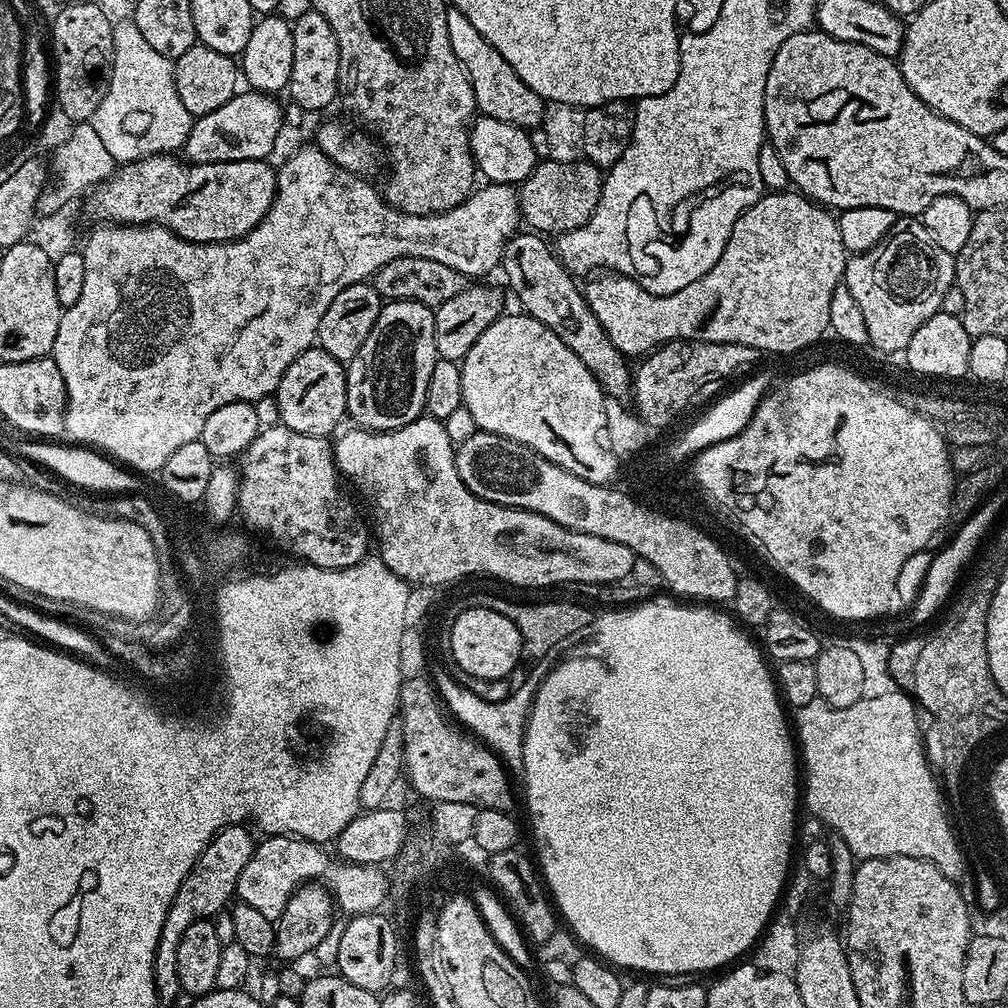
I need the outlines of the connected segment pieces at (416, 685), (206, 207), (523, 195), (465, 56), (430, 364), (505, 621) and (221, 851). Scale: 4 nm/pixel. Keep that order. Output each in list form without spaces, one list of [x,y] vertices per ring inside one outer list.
[[[429,677],[405,680],[400,685],[400,705],[405,773],[420,795],[436,800],[438,804],[469,803],[478,810],[512,812],[515,809],[509,773],[503,761],[483,743],[458,729],[443,697]]]
[[[165,154],[163,156],[147,156],[141,160],[130,160],[121,163],[111,177],[95,185],[94,191],[91,193],[93,196],[89,198],[88,204],[86,200],[87,210],[89,208],[90,211],[96,212],[97,221],[100,222],[111,222],[114,224],[154,224],[170,230],[175,236],[180,236],[183,240],[189,240],[195,244],[219,244],[226,240],[239,240],[247,232],[254,230],[254,226],[258,226],[258,222],[262,222],[262,218],[270,210],[270,206],[276,197],[276,168],[268,160],[223,160],[222,162],[214,162],[213,164],[189,164],[180,158],[175,160],[176,158],[175,155]]]
[[[579,158],[570,162],[558,162],[552,159],[541,159],[536,169],[519,185],[520,214],[523,223],[537,234],[559,234],[569,232],[586,223],[594,214],[600,201],[605,173],[597,168],[588,159]]]
[[[449,7],[446,14],[446,34],[450,34],[450,47],[454,50],[454,58],[464,68],[464,73],[468,76],[470,86],[474,90],[476,99],[476,111],[480,116],[498,118],[498,122],[513,124],[515,128],[533,130],[541,127],[544,123],[544,113],[546,102],[518,74],[514,74],[514,66],[470,26],[470,18],[462,14],[457,8]]]
[[[390,300],[381,307],[374,330],[370,330],[366,342],[362,342],[362,350],[358,350],[358,354],[346,364],[347,415],[350,420],[352,416],[351,423],[355,427],[365,428],[368,432],[389,432],[425,415],[426,385],[430,383],[430,373],[438,359],[434,346],[435,317],[435,311],[422,302]]]
[[[468,606],[464,610],[465,612],[457,614],[452,629],[447,629],[446,632],[454,661],[458,662],[467,674],[474,674],[474,678],[508,680],[508,672],[515,670],[516,663],[521,663],[524,650],[518,626],[514,626],[510,618],[493,609]]]
[[[231,824],[229,828],[223,828],[196,859],[190,874],[186,874],[182,886],[178,886],[178,894],[174,894],[174,902],[166,914],[166,922],[158,938],[158,950],[154,954],[156,993],[161,1005],[168,1006],[182,996],[178,978],[178,942],[182,942],[182,934],[186,934],[186,929],[194,926],[194,922],[212,920],[225,911],[235,897],[238,874],[242,874],[246,862],[250,862],[250,854],[254,854],[257,846],[257,841],[252,840],[246,829],[244,824]]]

